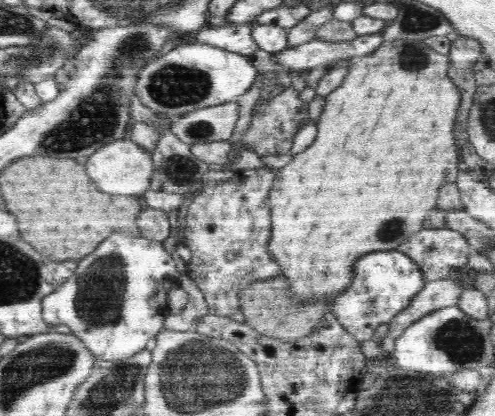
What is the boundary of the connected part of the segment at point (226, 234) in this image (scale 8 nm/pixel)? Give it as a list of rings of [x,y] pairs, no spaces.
[[[266,166],[242,170],[228,181],[206,185],[197,196],[187,201],[182,211],[182,241],[191,251],[185,273],[202,291],[208,308],[215,315],[240,314],[240,291],[244,287],[282,273],[280,265],[268,255],[268,195],[275,177]]]

